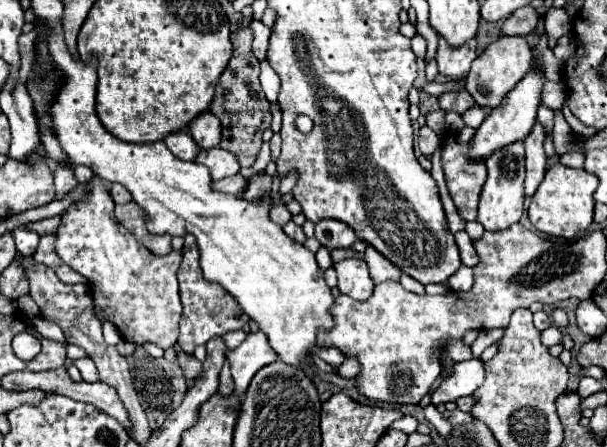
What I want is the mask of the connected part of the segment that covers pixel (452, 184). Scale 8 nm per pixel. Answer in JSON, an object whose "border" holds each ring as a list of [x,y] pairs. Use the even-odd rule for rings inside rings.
{"border":[[[449,133],[441,145],[441,163],[447,179],[449,195],[463,221],[473,221],[477,217],[479,193],[487,179],[485,161],[469,155],[471,143],[459,143],[459,139]]]}

